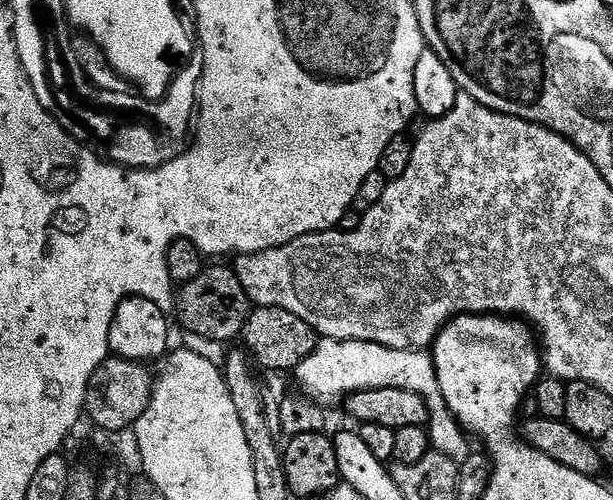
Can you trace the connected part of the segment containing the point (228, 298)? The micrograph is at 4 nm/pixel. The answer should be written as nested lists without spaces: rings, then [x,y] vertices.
[[[208,266],[197,277],[182,284],[173,299],[173,313],[177,315],[182,330],[212,343],[236,340],[242,334],[250,312],[250,299],[230,266]]]

